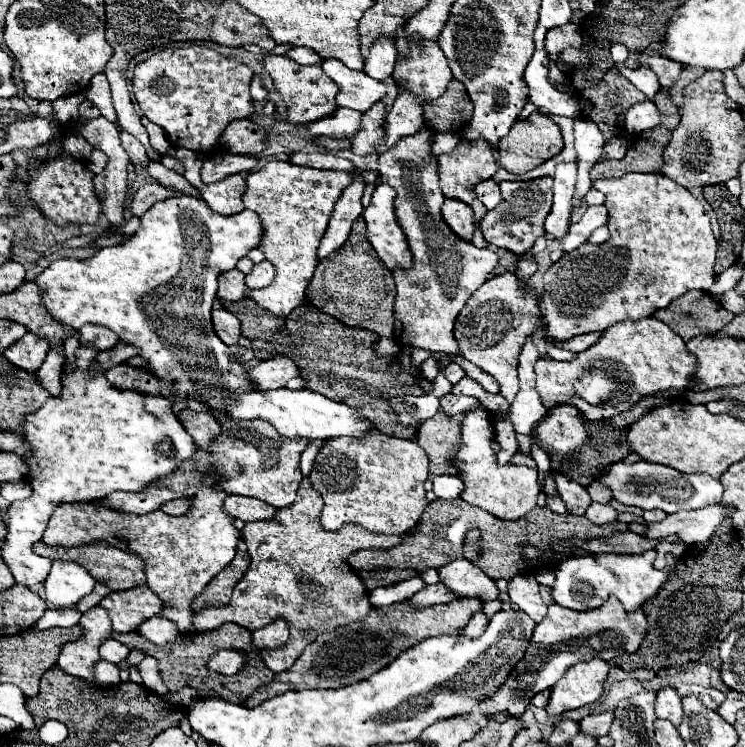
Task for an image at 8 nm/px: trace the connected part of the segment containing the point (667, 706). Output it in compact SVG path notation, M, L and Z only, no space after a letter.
M664 687L656 695L656 715L658 719L666 719L672 725L680 725L682 721L682 705L680 705L680 695L672 687Z

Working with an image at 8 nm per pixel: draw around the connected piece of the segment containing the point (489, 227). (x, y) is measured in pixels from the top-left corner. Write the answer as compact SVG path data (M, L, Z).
M538 177L530 181L502 181L502 201L496 209L488 211L486 217L478 223L478 229L486 237L490 245L496 245L500 249L508 249L516 255L528 253L538 237L544 235L544 219L552 209L552 177Z

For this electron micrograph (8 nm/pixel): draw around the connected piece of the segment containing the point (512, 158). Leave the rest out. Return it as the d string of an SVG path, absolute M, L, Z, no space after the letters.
M536 111L528 119L514 121L510 133L500 139L500 143L498 143L500 165L510 173L522 175L530 169L534 169L536 165L540 165L542 161L546 161L546 159L554 157L556 153L560 153L562 147L564 147L564 143L562 143L562 133L560 133L558 125L548 115Z

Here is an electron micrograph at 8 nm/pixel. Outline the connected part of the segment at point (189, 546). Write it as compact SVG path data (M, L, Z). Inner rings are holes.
M210 465L200 481L200 489L188 515L172 517L164 515L162 511L154 511L148 515L132 515L118 513L110 507L102 507L96 503L66 503L58 507L50 517L42 541L46 541L46 545L76 547L102 539L122 551L138 553L146 563L146 585L164 601L160 617L176 623L180 633L192 633L192 601L234 559L236 541L240 539L240 531L222 511L224 497L228 497L228 493L218 487L216 467Z

